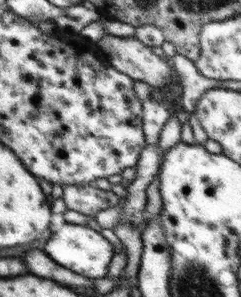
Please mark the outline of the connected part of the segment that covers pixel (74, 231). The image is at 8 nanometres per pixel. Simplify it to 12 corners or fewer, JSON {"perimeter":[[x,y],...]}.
{"perimeter":[[64,223],[45,252],[57,264],[106,276],[113,244],[88,225]]}

